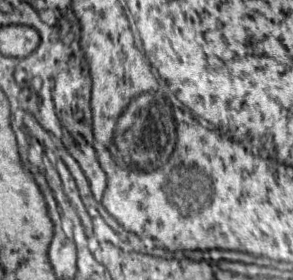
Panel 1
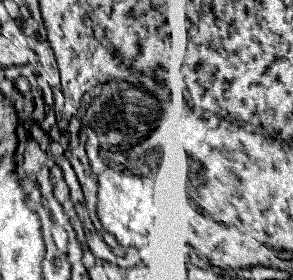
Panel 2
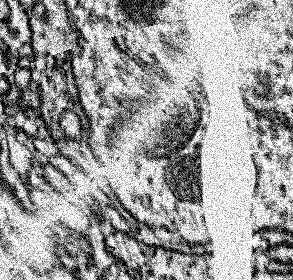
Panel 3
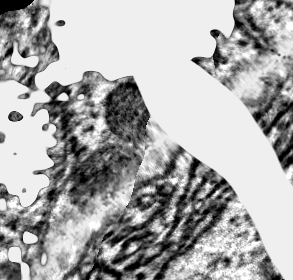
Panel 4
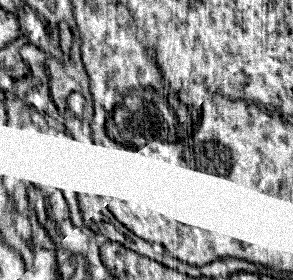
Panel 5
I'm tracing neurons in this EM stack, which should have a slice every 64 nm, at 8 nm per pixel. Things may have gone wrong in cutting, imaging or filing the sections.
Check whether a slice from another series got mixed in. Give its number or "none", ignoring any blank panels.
none

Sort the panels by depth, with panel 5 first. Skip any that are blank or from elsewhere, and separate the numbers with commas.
5, 3, 2, 1, 4

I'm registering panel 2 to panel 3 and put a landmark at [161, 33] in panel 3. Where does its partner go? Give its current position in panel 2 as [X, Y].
[143, 13]

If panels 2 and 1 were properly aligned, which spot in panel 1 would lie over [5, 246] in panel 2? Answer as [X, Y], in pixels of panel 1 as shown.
[13, 237]

